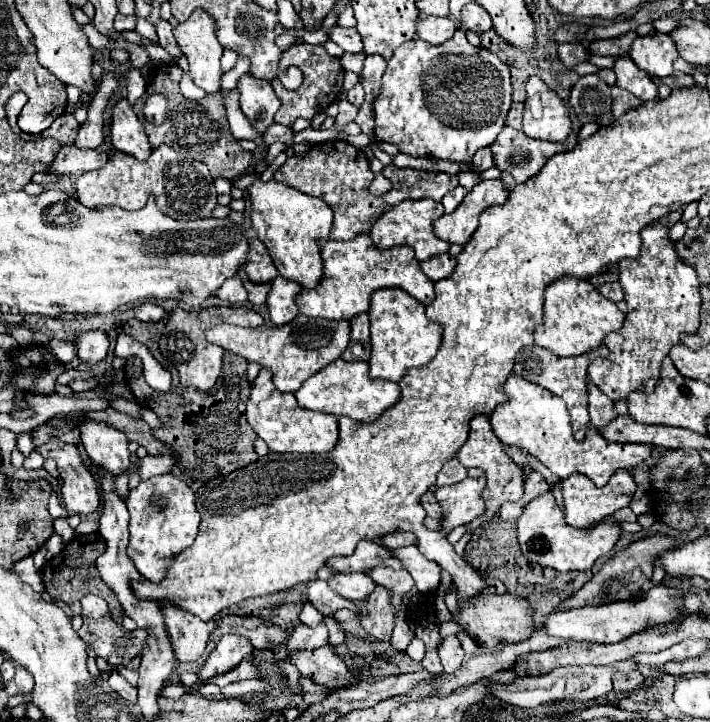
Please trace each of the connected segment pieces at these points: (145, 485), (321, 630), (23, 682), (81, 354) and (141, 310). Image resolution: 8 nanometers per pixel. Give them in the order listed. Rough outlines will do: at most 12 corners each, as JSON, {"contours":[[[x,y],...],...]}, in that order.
{"contours":[[[160,474],[130,490],[128,556],[160,582],[198,534],[194,492]],[[324,622],[314,628],[298,624],[286,648],[312,650],[328,644]],[[24,668],[4,686],[8,696],[30,694],[34,678]],[[102,330],[80,332],[74,340],[84,364],[106,358],[108,336]],[[142,302],[134,314],[142,322],[158,322],[166,312],[154,302]]]}

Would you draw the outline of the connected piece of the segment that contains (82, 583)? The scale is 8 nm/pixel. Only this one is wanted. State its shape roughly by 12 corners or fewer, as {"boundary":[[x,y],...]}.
{"boundary":[[100,534],[74,536],[42,568],[46,592],[80,614],[86,594],[104,598],[118,598],[98,576]]}

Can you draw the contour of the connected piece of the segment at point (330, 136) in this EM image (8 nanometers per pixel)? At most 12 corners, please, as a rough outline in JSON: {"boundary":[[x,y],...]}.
{"boundary":[[311,127],[293,135],[295,144],[320,144],[337,139],[337,129]]}

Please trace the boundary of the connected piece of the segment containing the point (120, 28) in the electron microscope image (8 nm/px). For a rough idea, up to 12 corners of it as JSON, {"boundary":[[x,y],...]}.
{"boundary":[[116,14],[114,18],[114,30],[134,30],[136,18]]}

